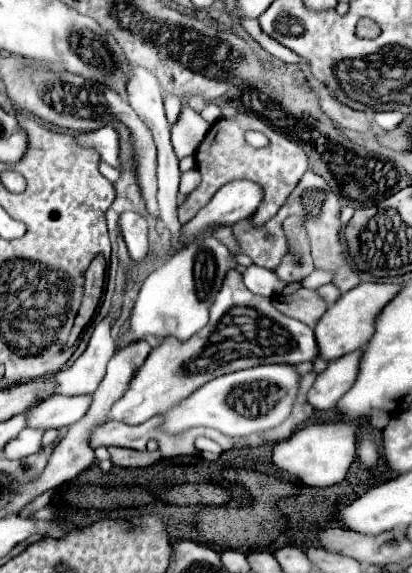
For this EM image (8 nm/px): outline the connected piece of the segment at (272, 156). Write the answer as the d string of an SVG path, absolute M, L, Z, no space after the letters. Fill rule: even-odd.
M239 114L235 120L225 120L221 118L219 122L215 122L205 140L201 142L197 154L195 154L195 160L197 160L197 168L203 176L201 184L185 198L185 202L179 206L179 220L191 220L213 196L215 192L227 184L227 182L233 182L233 180L253 180L257 184L263 186L265 190L265 198L261 202L261 208L253 214L253 224L255 226L263 226L269 218L273 218L277 214L277 208L281 208L281 204L287 200L287 196L293 192L295 186L291 186L291 182L295 178L301 180L301 176L305 174L307 170L307 154L305 150L287 140L285 136L277 134L271 126L263 124L259 118L255 116L243 116ZM247 130L259 130L263 132L271 144L267 148L253 148L245 142L245 132Z

